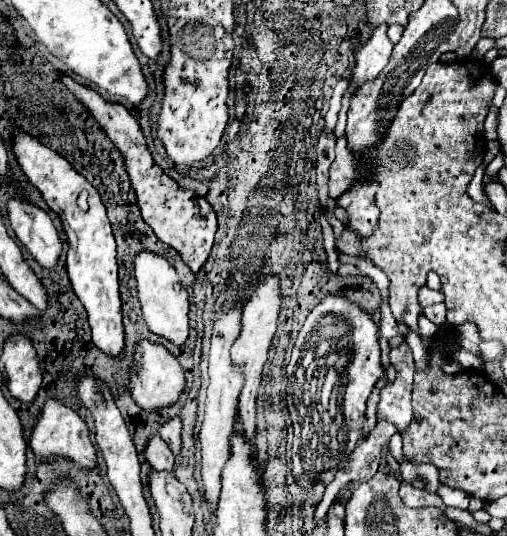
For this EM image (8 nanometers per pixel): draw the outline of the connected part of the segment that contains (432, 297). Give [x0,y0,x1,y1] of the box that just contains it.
[420,288,444,306]

